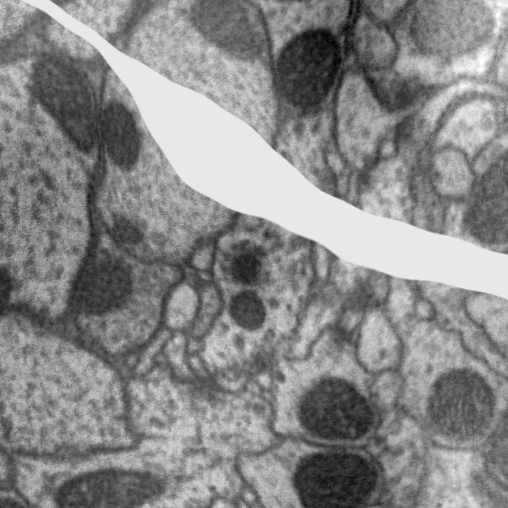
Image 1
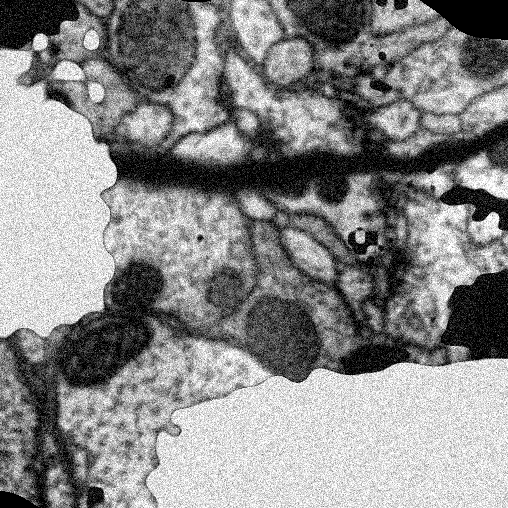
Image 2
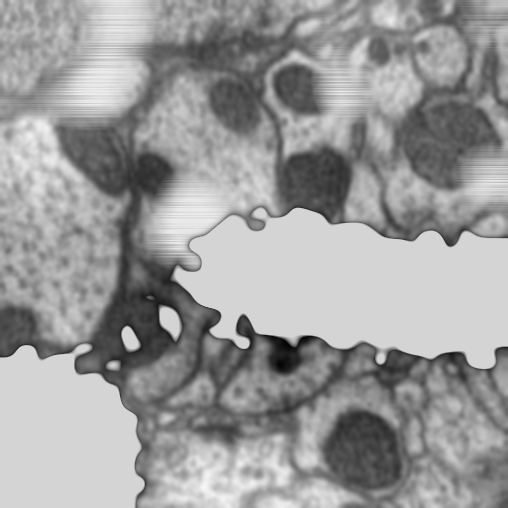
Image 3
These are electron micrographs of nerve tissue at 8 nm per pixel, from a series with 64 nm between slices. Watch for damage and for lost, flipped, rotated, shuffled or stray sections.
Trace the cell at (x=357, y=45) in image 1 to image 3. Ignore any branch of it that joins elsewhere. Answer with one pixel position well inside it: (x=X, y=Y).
(x=380, y=134)

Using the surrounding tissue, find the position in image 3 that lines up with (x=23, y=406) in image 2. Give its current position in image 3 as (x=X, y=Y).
(x=33, y=82)

